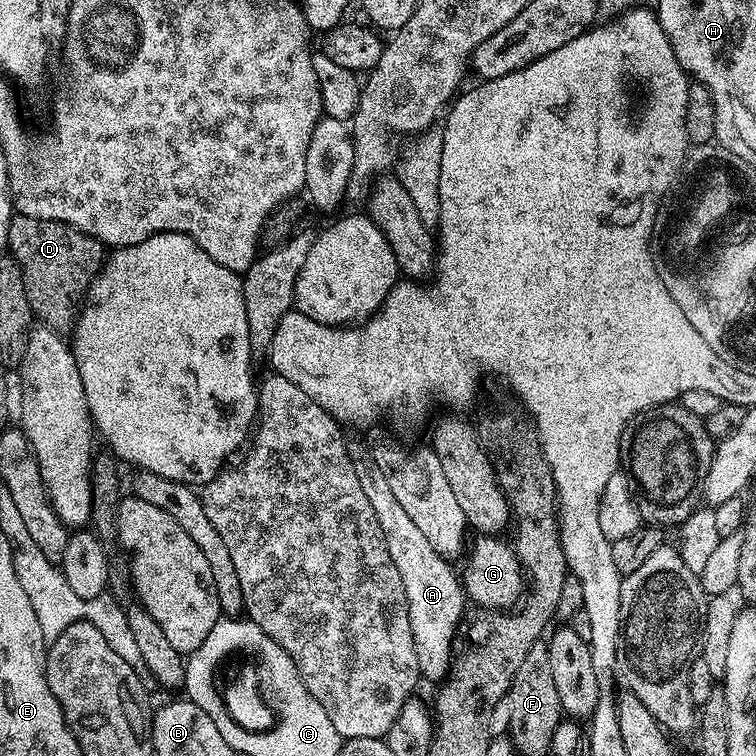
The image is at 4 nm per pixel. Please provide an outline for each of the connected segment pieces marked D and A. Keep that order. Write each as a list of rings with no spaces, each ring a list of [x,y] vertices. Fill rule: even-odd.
[[[16,214],[10,222],[8,252],[22,266],[33,317],[50,330],[71,333],[92,279],[104,266],[105,244],[69,224]]]
[[[349,439],[348,453],[354,464],[354,474],[358,474],[358,482],[362,485],[362,491],[366,494],[374,514],[378,514],[378,526],[382,530],[382,538],[386,538],[386,550],[390,550],[390,562],[394,562],[398,574],[402,578],[402,586],[406,589],[406,606],[410,610],[410,634],[414,634],[414,654],[418,654],[418,666],[421,677],[425,681],[443,681],[448,674],[448,668],[452,665],[452,643],[456,641],[456,631],[460,625],[460,619],[466,611],[466,595],[457,569],[452,569],[449,561],[434,546],[430,546],[429,540],[418,530],[418,525],[409,518],[406,510],[400,505],[393,494],[378,462],[374,462],[369,445],[360,440]]]

